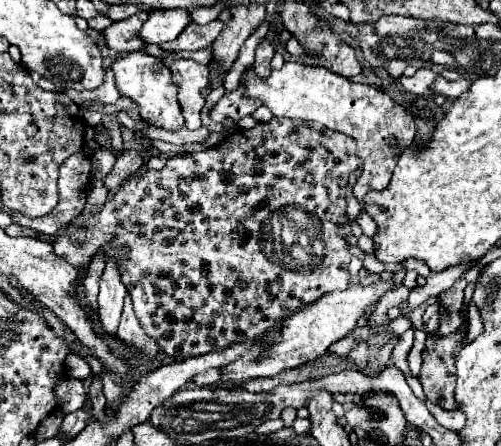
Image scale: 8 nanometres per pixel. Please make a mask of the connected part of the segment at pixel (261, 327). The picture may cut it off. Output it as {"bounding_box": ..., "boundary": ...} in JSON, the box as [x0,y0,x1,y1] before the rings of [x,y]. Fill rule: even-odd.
{"bounding_box":[51,117,371,357],"boundary":[[[273,117],[271,123],[259,123],[257,127],[249,129],[249,131],[237,129],[237,131],[229,133],[223,141],[219,141],[215,147],[209,147],[207,151],[191,153],[181,159],[169,159],[161,171],[147,171],[139,177],[131,177],[131,179],[123,181],[119,191],[113,193],[111,199],[107,199],[103,203],[99,213],[79,213],[69,223],[69,229],[65,233],[55,233],[53,241],[51,241],[53,251],[55,251],[55,255],[59,255],[67,263],[71,263],[79,271],[79,279],[83,281],[95,255],[101,253],[103,257],[107,257],[107,247],[129,249],[127,257],[117,261],[121,281],[131,295],[135,317],[139,319],[143,331],[151,339],[155,339],[157,345],[161,347],[161,351],[165,351],[169,357],[195,357],[195,355],[205,355],[211,351],[225,349],[231,343],[251,341],[251,339],[263,335],[277,321],[281,321],[287,315],[287,313],[283,313],[283,309],[295,311],[307,303],[313,303],[315,299],[321,299],[329,291],[349,287],[347,267],[351,261],[351,253],[347,249],[347,245],[349,245],[347,237],[351,235],[351,227],[345,219],[345,191],[347,191],[349,175],[359,165],[363,165],[363,161],[371,151],[361,148],[354,138],[343,134],[327,129],[320,123],[279,119],[279,117]]]}

